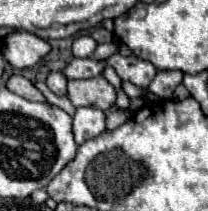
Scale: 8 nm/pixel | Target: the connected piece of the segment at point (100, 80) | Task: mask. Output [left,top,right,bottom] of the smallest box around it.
[68,75,116,109]

